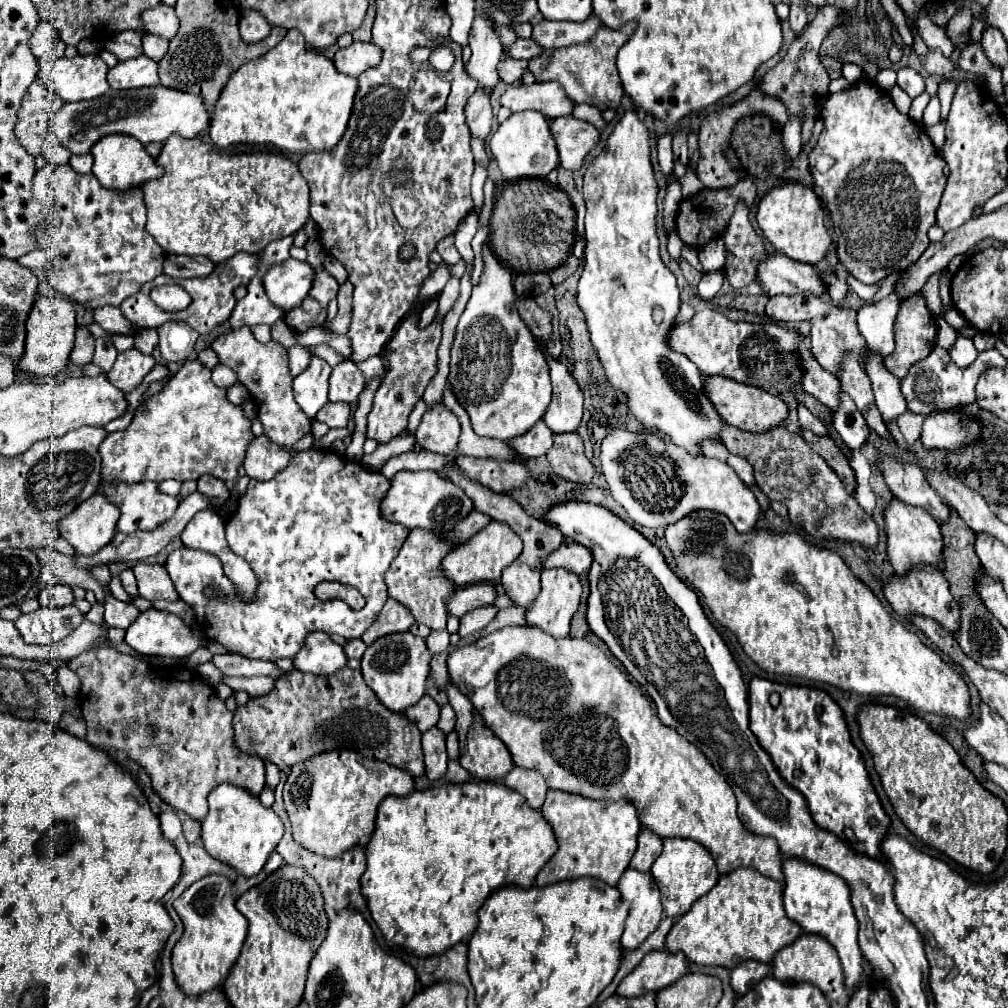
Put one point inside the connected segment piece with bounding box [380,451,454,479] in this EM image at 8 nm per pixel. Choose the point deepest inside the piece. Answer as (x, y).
(412, 461)

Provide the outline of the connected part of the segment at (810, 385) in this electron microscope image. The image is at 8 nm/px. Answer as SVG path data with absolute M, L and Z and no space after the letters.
M802 341L800 349L796 349L796 353L800 353L800 357L804 357L804 381L802 381L804 391L814 395L828 409L834 409L838 403L838 391L840 391L838 379L832 373L828 375L828 373L824 373L824 369L820 369L820 363L812 357L808 341Z

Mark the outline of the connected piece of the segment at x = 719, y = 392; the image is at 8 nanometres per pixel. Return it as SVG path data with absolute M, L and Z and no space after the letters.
M706 377L704 379L704 393L708 399L712 399L712 405L714 405L714 409L718 409L718 415L726 423L730 423L742 431L764 433L772 427L782 425L784 419L788 417L788 407L780 397L776 397L764 389L756 389L752 385L736 383L728 377Z

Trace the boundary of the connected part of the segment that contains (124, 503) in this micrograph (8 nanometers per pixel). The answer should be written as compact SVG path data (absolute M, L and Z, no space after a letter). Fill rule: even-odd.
M144 481L136 485L104 485L102 493L118 505L122 517L118 529L124 533L134 533L138 529L156 529L164 521L172 519L178 501L170 495L158 491L156 483Z

